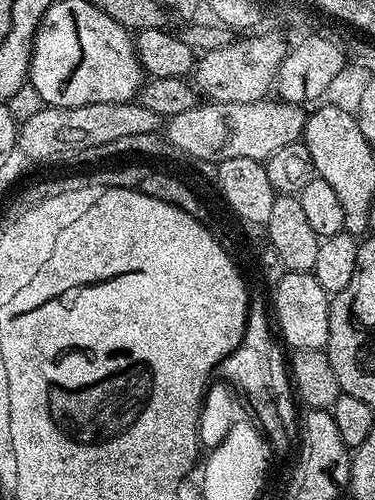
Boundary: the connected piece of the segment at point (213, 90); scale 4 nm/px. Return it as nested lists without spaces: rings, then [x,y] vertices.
[[[254,33],[249,37],[251,39],[235,38],[232,45],[207,51],[197,60],[192,79],[207,100],[215,103],[255,103],[271,94],[288,50],[287,40],[278,33]]]

